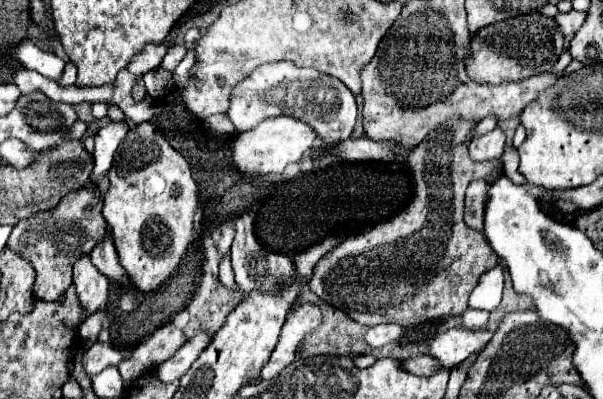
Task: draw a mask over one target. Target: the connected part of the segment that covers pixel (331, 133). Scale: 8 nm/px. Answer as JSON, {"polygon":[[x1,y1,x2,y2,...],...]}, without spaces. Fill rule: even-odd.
{"polygon":[[272,63,256,67,250,77,242,79,230,93,230,107,226,117,234,123,236,131,248,131,268,117,290,115,298,117,316,129,318,137,326,143,344,141,350,137,356,123,356,99,348,87,316,69,298,69,294,63]]}

